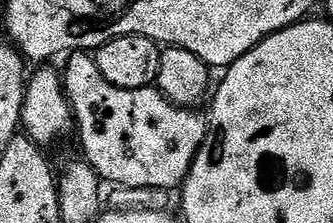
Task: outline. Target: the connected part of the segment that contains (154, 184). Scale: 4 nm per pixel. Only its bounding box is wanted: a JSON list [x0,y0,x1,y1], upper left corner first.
[64,51,207,190]

